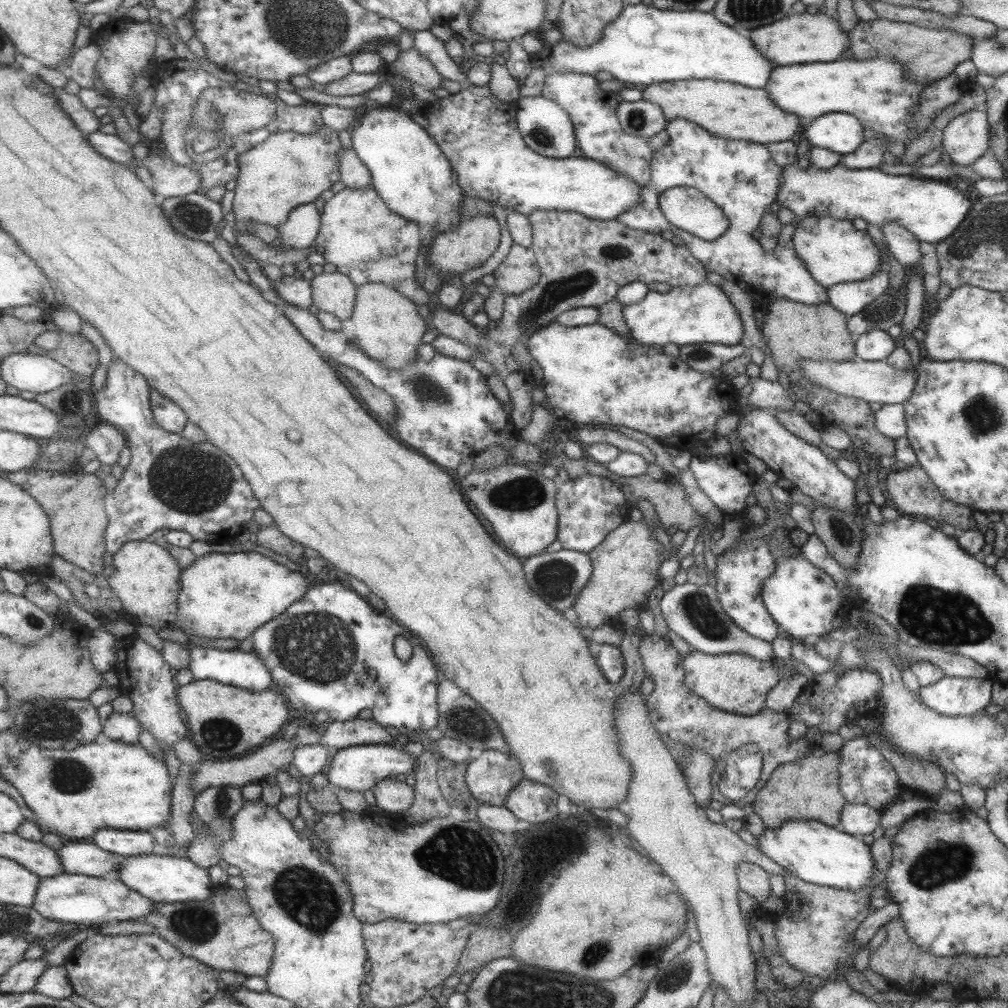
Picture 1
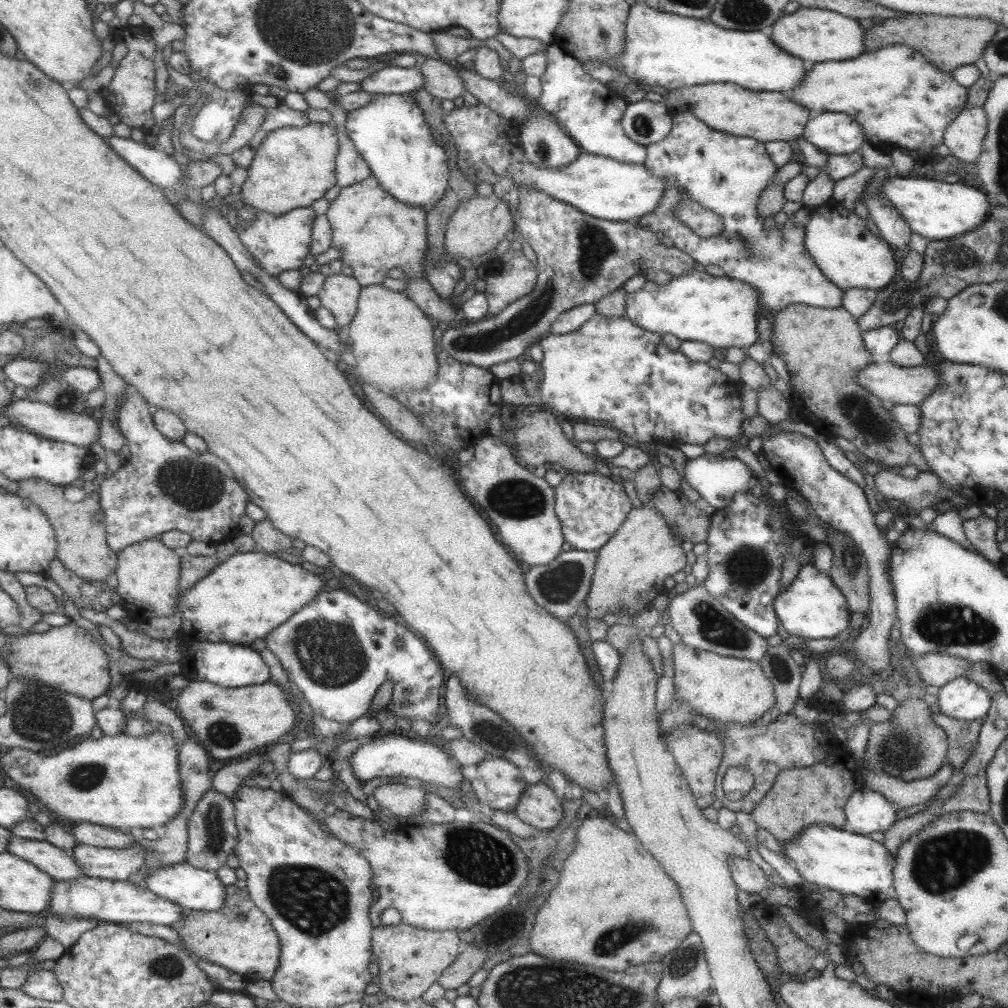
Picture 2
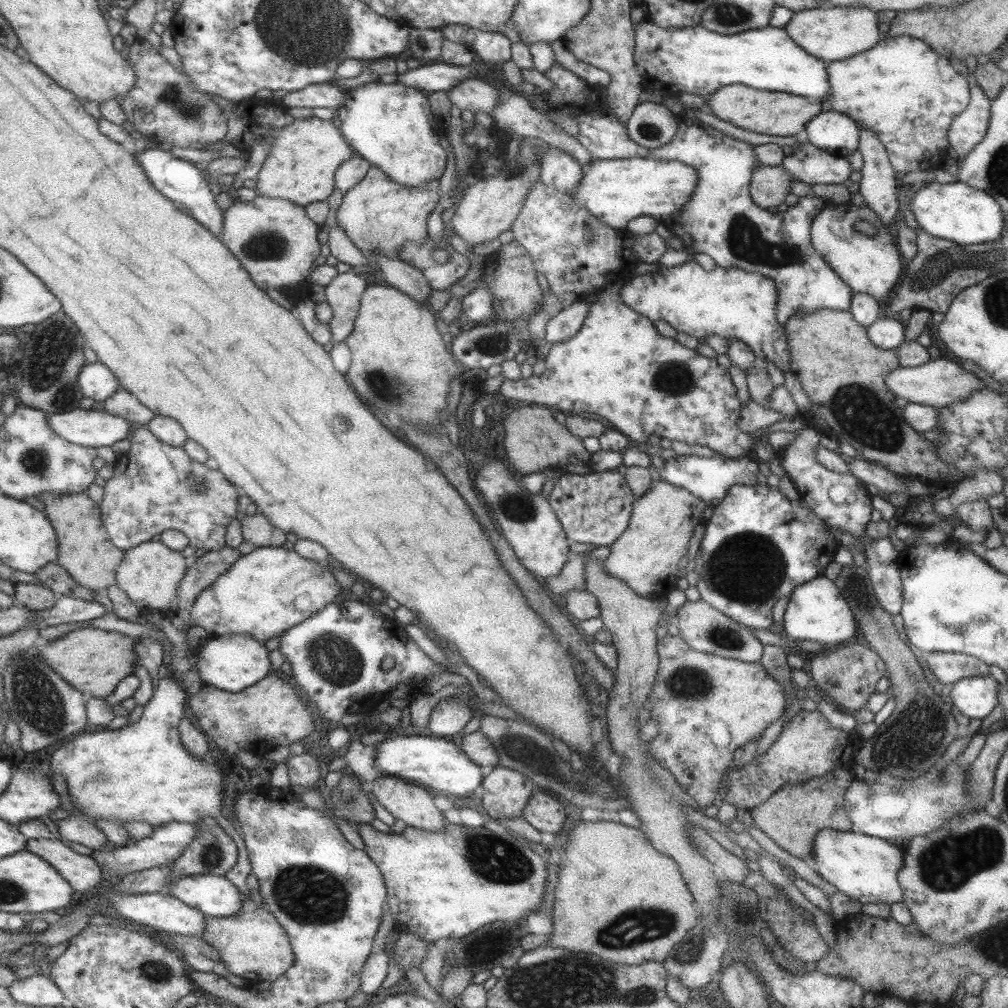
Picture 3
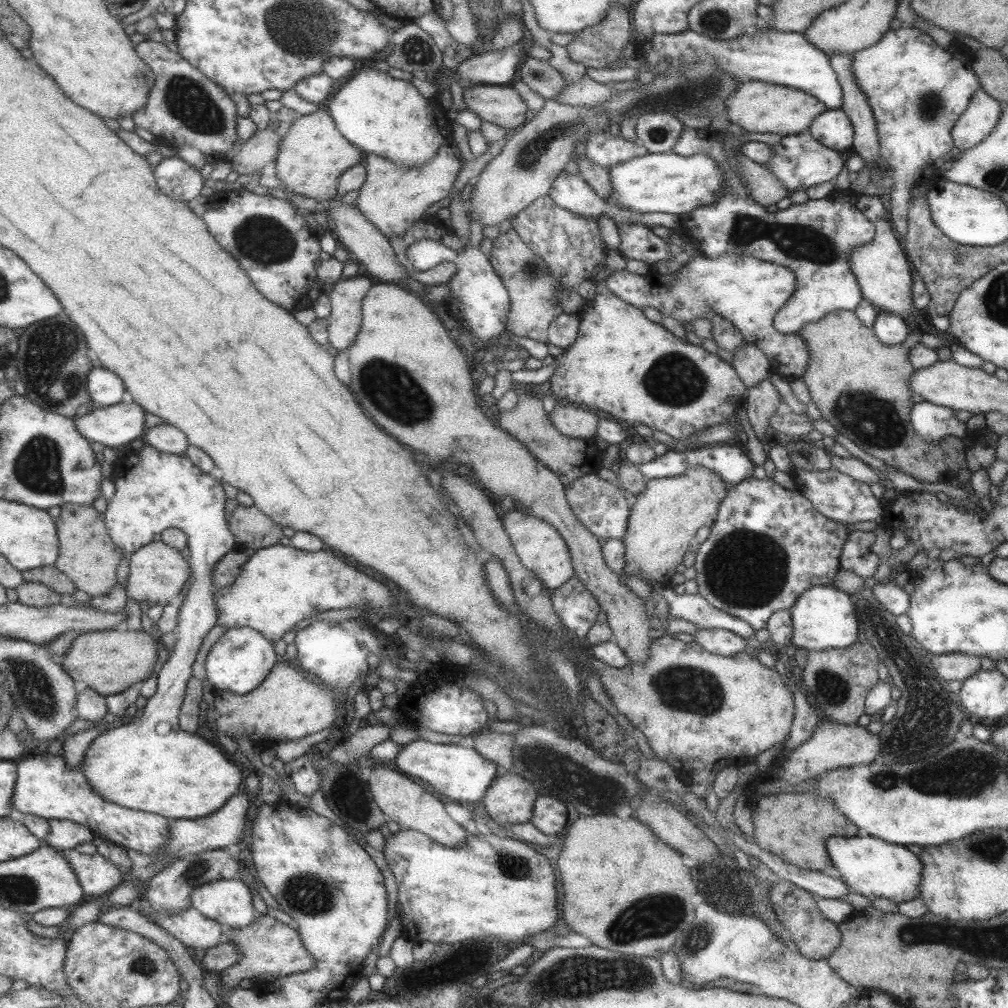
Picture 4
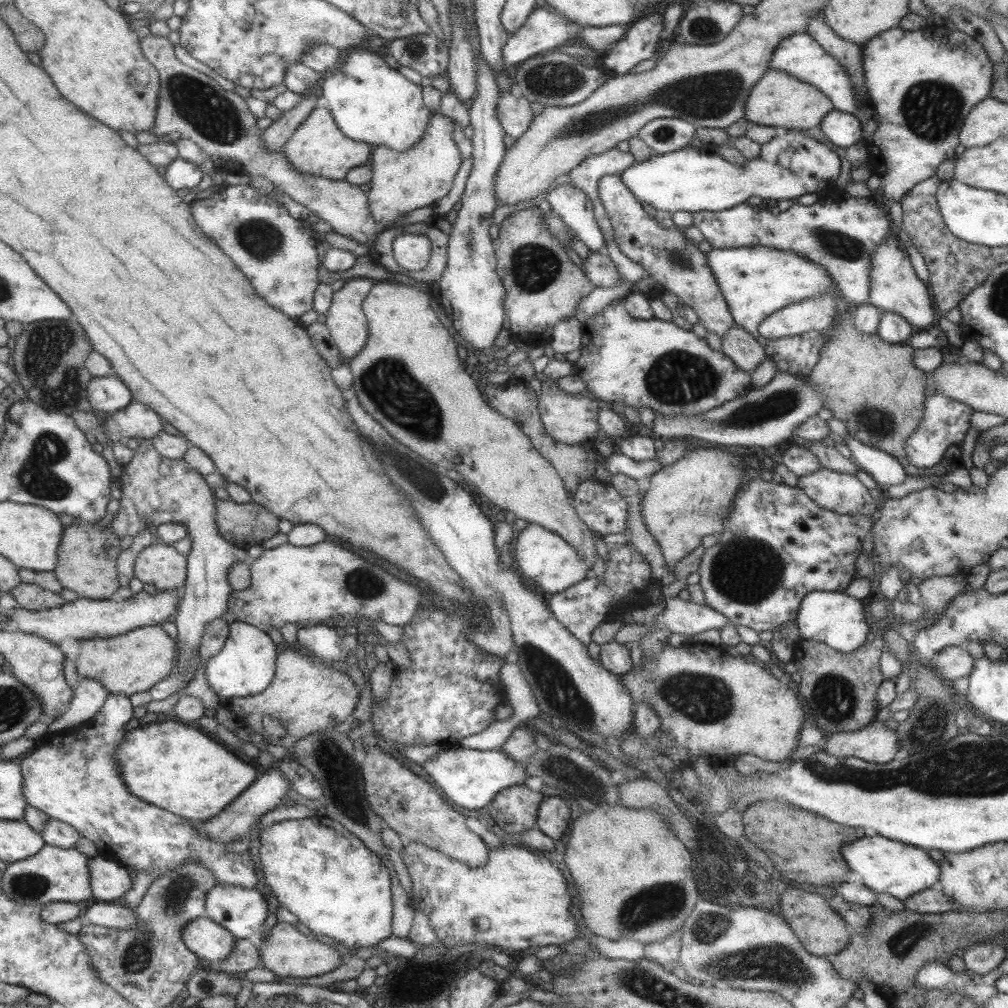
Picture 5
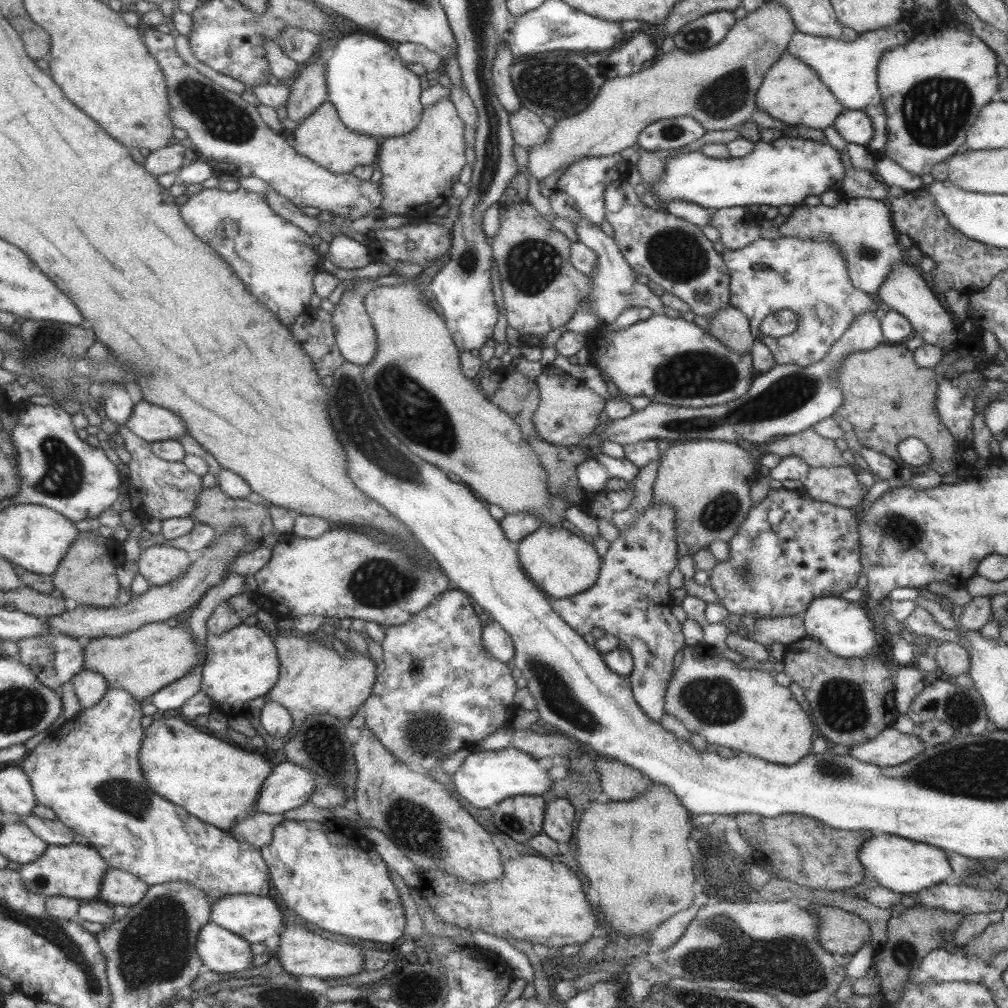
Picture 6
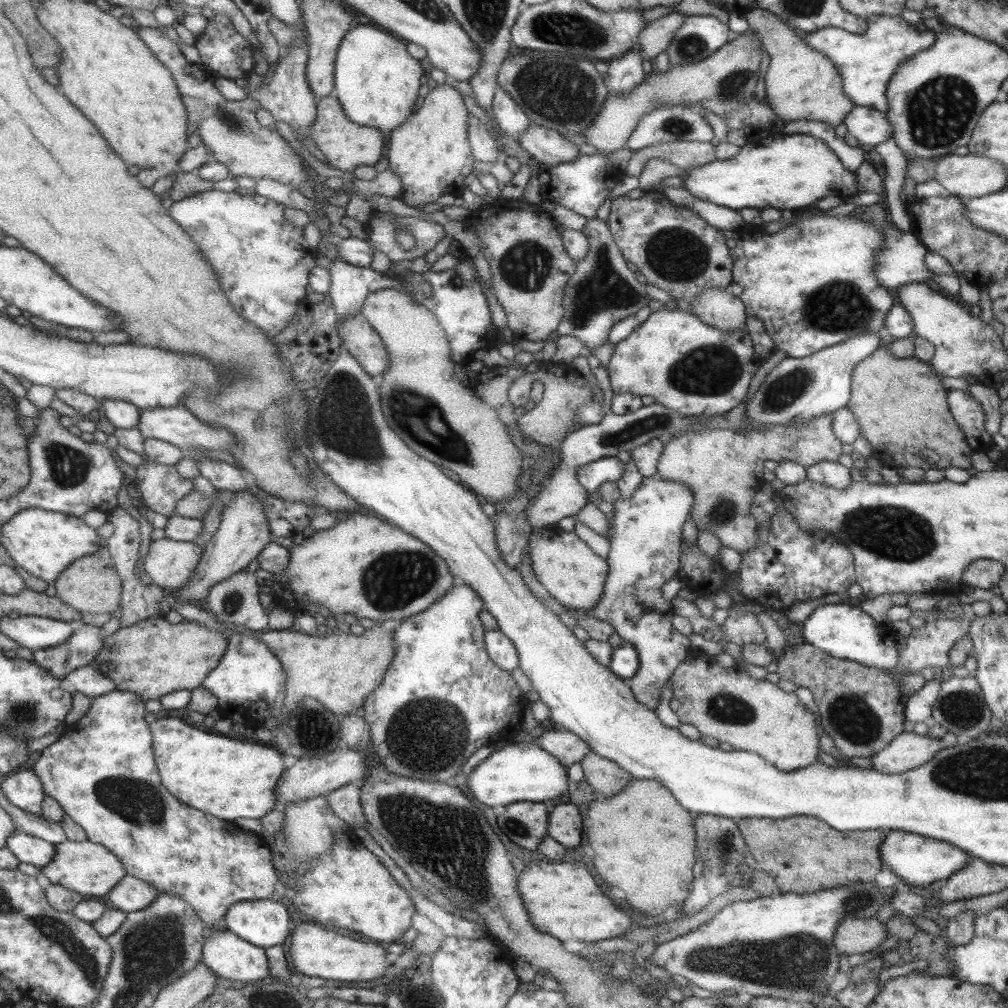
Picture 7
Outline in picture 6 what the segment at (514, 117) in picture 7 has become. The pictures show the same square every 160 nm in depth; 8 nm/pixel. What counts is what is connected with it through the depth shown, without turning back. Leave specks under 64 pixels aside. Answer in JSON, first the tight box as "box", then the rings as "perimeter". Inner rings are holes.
{"box":[491,43,520,114],"perimeter":[[[503,43],[497,50],[491,65],[491,74],[494,84],[494,93],[499,104],[507,114],[517,110],[520,106],[519,97],[513,88],[510,77],[510,66],[513,64],[513,55]]]}

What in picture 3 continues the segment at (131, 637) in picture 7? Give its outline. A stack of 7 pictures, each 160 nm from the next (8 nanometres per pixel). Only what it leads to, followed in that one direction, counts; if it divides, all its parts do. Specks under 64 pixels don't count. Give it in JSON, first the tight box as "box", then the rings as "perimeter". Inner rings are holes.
{"box":[39,627,138,698],"perimeter":[[[83,627],[54,641],[48,641],[39,652],[47,661],[47,665],[63,676],[69,685],[79,691],[90,692],[92,697],[107,698],[116,692],[127,676],[135,674],[138,662],[135,654],[137,641],[120,632]]]}

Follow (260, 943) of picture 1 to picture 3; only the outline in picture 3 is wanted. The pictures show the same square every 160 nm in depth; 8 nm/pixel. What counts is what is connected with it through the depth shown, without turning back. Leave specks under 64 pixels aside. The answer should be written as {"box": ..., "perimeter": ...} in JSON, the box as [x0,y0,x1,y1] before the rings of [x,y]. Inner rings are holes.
{"box":[201,894,293,986],"perimeter":[[[240,894],[243,903],[240,910],[231,916],[207,917],[207,927],[201,931],[201,938],[211,945],[220,956],[221,962],[231,973],[243,978],[259,979],[264,986],[275,980],[293,963],[293,953],[287,933],[264,907],[251,901],[249,896]]]}

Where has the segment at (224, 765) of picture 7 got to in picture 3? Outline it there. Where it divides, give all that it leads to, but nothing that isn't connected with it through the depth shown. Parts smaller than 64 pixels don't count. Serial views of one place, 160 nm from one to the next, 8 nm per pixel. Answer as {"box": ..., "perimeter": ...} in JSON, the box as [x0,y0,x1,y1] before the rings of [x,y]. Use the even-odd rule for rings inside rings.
{"box":[50,425,250,897],"perimeter":[[[135,425],[132,432],[132,447],[128,451],[129,467],[123,475],[113,475],[103,486],[104,494],[99,502],[102,516],[113,544],[128,551],[144,542],[157,539],[157,536],[168,530],[184,532],[190,538],[193,548],[205,548],[216,551],[225,547],[223,536],[227,524],[237,514],[237,491],[233,483],[219,472],[214,465],[201,464],[183,447],[173,446],[159,440],[148,425]],[[171,672],[166,679],[158,681],[155,697],[144,706],[144,712],[139,721],[132,725],[121,724],[118,730],[113,730],[112,727],[101,732],[77,734],[54,751],[50,760],[51,772],[62,774],[66,780],[72,804],[77,810],[93,818],[146,822],[157,828],[159,825],[175,821],[196,823],[202,819],[202,816],[212,816],[229,836],[233,836],[233,840],[237,840],[237,848],[241,848],[241,860],[237,860],[237,864],[233,864],[233,872],[225,872],[224,877],[237,887],[240,894],[247,897],[249,895],[245,879],[250,873],[250,862],[244,840],[219,812],[221,792],[223,792],[221,770],[215,764],[207,764],[205,757],[200,758],[189,752],[182,740],[180,726],[188,713],[185,714],[189,697],[177,674]]]}

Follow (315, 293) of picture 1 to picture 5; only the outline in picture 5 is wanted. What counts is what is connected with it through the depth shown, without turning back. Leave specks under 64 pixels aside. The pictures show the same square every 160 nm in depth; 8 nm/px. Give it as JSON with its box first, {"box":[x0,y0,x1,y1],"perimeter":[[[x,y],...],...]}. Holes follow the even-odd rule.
{"box":[324,277,374,359],"perimeter":[[[357,277],[332,292],[324,324],[340,354],[348,359],[355,356],[367,340],[367,320],[361,303],[374,283],[372,279]]]}

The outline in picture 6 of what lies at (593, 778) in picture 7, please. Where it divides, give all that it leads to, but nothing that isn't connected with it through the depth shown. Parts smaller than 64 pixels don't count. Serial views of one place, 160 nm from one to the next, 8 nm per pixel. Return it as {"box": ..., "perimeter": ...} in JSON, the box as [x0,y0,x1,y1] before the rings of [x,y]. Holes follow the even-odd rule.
{"box":[593,756,653,801],"perimeter":[[[596,756],[593,759],[593,765],[600,776],[601,792],[611,801],[637,799],[653,783],[638,770],[611,758]]]}

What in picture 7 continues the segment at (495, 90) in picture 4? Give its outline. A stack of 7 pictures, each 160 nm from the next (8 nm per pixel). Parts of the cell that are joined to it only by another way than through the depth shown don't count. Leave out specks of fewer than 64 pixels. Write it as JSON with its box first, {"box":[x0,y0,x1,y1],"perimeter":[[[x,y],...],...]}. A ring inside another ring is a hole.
{"box":[518,124,577,166],"perimeter":[[[530,124],[518,137],[519,146],[544,166],[569,162],[577,158],[577,147],[552,128]]]}

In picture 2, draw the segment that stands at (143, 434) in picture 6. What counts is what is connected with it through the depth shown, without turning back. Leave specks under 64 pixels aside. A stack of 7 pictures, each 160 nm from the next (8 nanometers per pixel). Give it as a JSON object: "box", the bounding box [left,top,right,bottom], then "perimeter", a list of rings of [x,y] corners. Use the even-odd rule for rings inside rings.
{"box":[1,400,100,447],"perimeter":[[[13,400],[1,414],[9,419],[10,424],[15,427],[23,428],[29,432],[35,432],[39,436],[76,444],[77,446],[90,447],[96,442],[100,435],[100,424],[89,414],[70,410],[59,410],[49,404],[33,402],[33,400]]]}

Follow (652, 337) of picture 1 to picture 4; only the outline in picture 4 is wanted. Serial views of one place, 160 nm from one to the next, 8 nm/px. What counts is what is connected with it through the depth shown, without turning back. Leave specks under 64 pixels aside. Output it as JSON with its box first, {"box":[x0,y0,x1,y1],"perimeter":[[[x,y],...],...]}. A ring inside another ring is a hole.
{"box":[601,253,808,379],"perimeter":[[[698,253],[676,273],[667,276],[655,274],[650,280],[647,275],[636,275],[624,268],[601,281],[607,290],[627,304],[637,309],[656,309],[663,317],[669,316],[681,324],[707,319],[707,313],[713,311],[733,324],[745,343],[765,353],[772,374],[794,379],[804,373],[808,361],[805,343],[796,335],[787,336],[777,332],[772,326],[777,310],[794,291],[793,273],[780,264],[735,254],[709,259]]]}

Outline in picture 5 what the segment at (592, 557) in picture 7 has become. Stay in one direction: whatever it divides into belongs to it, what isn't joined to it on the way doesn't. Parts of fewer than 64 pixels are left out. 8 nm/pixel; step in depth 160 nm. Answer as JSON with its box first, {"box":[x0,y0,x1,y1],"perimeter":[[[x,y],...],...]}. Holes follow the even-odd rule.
{"box":[512,523,591,594],"perimeter":[[[520,523],[512,543],[515,568],[541,592],[555,594],[591,575],[589,565],[558,534],[533,523]]]}

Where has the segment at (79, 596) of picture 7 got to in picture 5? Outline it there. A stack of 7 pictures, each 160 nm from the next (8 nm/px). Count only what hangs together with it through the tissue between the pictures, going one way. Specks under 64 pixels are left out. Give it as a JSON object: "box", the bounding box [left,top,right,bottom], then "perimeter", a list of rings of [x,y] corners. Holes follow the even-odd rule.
{"box":[54,519,122,600],"perimeter":[[[83,519],[74,521],[65,527],[59,550],[59,564],[54,570],[62,585],[75,591],[81,597],[95,600],[115,598],[121,588],[118,562],[122,553],[121,537],[117,536],[99,521],[89,522]]]}

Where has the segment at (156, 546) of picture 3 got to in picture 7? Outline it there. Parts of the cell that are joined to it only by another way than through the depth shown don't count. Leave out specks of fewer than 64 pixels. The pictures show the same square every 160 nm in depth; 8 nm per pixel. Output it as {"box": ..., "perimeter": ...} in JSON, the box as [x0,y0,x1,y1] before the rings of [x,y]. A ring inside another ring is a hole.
{"box":[143,537,203,590],"perimeter":[[[169,537],[157,539],[150,543],[148,555],[143,560],[144,570],[152,579],[151,584],[159,585],[167,590],[185,586],[188,580],[196,574],[196,568],[201,562],[203,547],[193,541],[171,540]]]}

